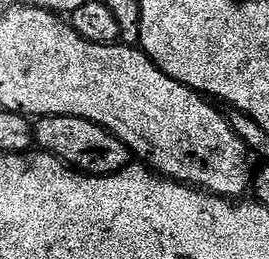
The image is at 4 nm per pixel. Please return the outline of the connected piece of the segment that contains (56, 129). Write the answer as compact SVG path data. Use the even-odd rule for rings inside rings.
M41 116L34 124L34 144L39 151L48 152L69 168L90 176L112 176L134 160L127 144L122 143L110 130L86 118Z

